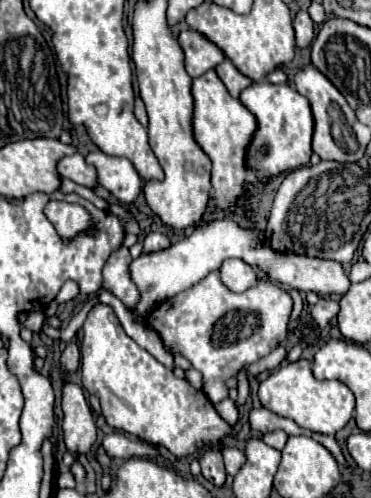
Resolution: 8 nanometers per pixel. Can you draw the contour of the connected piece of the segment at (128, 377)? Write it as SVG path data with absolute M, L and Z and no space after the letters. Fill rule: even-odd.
M96 304L88 312L82 336L80 354L84 388L100 398L102 416L108 416L104 414L106 392L114 394L128 408L128 414L110 414L112 428L134 434L144 442L164 446L178 458L194 456L206 446L222 444L222 440L234 432L234 426L216 412L202 390L192 388L182 378L176 378L172 370L126 336L110 306Z

